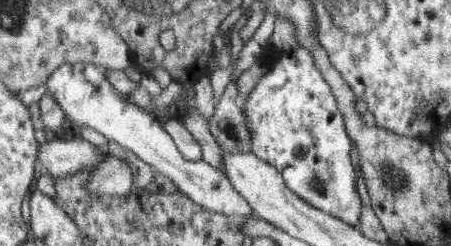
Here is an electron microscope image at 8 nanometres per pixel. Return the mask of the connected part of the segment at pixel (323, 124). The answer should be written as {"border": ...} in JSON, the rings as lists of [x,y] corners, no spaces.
{"border":[[[268,44],[258,61],[262,67],[268,68],[268,72],[260,78],[243,104],[251,134],[251,152],[275,166],[282,173],[286,186],[302,200],[331,217],[359,227],[362,200],[356,189],[356,172],[350,157],[352,144],[330,85],[314,64],[313,56],[300,46],[280,49]]]}

